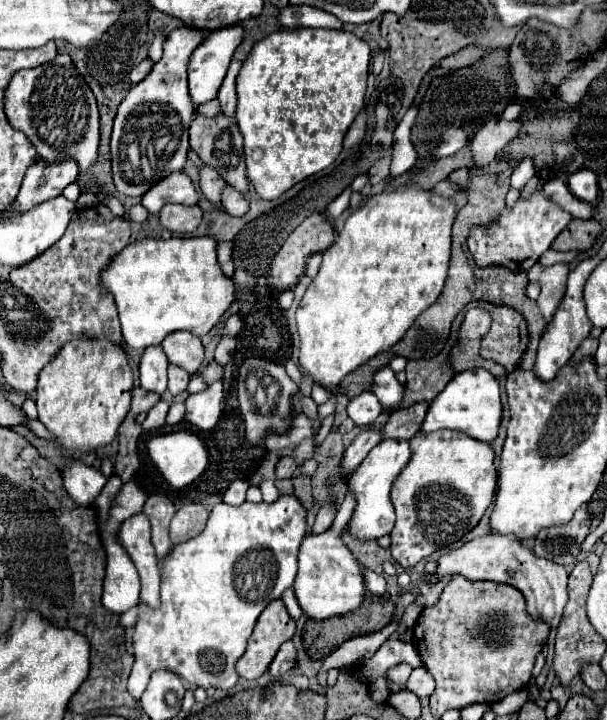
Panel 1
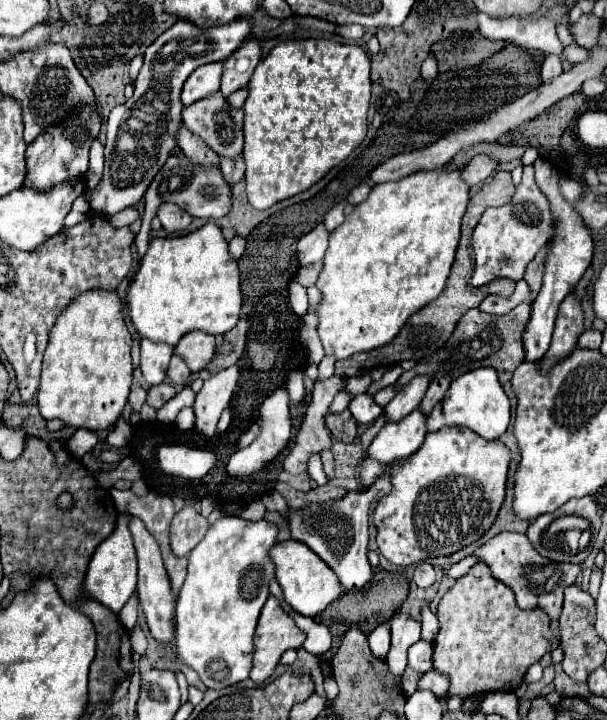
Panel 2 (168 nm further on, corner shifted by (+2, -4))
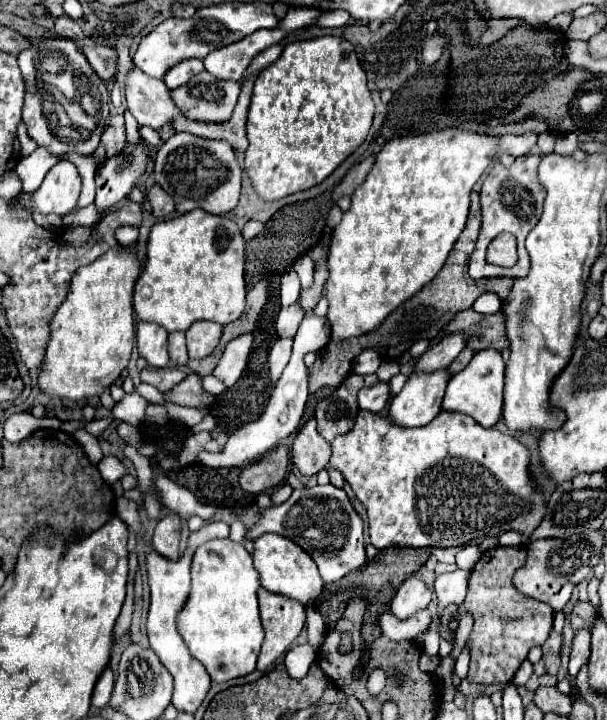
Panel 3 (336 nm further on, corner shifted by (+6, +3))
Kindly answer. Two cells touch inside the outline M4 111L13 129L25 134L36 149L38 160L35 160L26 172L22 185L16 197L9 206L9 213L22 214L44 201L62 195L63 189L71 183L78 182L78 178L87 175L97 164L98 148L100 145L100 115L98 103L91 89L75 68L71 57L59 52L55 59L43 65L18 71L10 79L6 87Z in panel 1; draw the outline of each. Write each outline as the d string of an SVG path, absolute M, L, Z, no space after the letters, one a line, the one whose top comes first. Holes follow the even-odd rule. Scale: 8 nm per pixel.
M59 52L55 59L41 66L15 73L6 87L4 111L9 124L27 136L38 158L45 163L75 161L81 176L90 173L97 164L100 145L98 103L67 53Z
M38 158L26 172L16 197L9 206L9 213L22 214L44 201L62 195L63 189L82 177L77 163L65 160L58 164L48 164Z

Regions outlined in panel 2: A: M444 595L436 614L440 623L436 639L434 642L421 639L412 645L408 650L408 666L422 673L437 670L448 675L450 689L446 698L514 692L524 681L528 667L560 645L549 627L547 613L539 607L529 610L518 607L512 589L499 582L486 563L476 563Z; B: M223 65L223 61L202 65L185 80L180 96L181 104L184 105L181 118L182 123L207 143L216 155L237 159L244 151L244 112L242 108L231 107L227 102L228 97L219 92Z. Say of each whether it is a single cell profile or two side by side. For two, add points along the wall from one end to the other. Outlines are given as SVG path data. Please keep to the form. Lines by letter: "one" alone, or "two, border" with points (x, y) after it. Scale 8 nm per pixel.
A: two, border (434, 642), (431, 648), (433, 669)
B: two, border (218, 91), (201, 98), (184, 106)

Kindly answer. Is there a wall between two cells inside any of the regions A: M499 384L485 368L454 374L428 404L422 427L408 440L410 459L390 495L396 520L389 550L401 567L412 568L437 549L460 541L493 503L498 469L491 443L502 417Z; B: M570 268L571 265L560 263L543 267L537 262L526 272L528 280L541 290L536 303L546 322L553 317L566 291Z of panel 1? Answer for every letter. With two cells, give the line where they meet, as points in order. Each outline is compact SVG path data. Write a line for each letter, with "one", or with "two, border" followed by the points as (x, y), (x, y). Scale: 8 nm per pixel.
A: two, border (420, 430), (427, 433), (439, 428), (449, 428), (466, 433), (479, 441), (490, 444)
B: one

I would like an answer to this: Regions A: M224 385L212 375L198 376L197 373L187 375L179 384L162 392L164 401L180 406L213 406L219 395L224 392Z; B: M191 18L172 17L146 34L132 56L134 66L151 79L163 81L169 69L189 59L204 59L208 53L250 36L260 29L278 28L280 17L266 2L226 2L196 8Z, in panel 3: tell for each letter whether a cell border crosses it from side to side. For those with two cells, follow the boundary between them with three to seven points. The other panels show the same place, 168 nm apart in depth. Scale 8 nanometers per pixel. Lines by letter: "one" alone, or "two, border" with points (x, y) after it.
A: two, border (201, 377), (201, 388), (206, 393), (214, 394), (217, 397)
B: one

